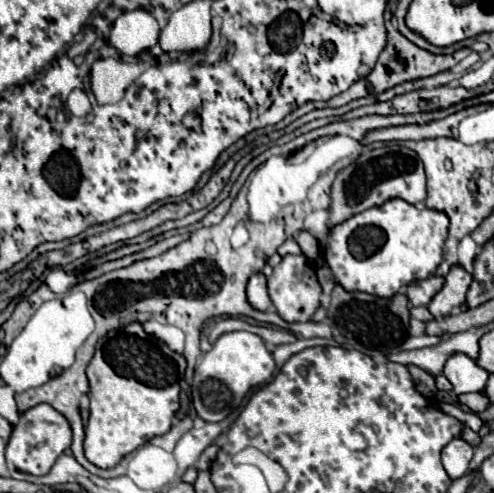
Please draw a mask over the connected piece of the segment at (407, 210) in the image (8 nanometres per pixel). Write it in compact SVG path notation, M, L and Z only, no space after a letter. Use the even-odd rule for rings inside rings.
M392 198L382 206L374 206L330 228L324 242L324 260L344 290L392 298L410 282L428 278L436 272L442 262L446 236L448 216L444 212Z

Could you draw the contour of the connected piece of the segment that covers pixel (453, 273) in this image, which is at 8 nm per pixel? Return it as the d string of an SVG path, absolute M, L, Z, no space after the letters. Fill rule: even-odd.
M452 266L446 276L444 288L430 300L428 310L434 318L448 316L466 304L466 292L472 282L472 276L462 266Z

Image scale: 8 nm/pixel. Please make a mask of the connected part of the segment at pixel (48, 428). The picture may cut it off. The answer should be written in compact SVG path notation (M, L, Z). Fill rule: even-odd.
M38 404L20 414L20 422L12 428L12 436L6 446L6 460L18 472L44 476L54 466L56 458L70 446L70 442L72 442L72 428L68 420L50 404Z

